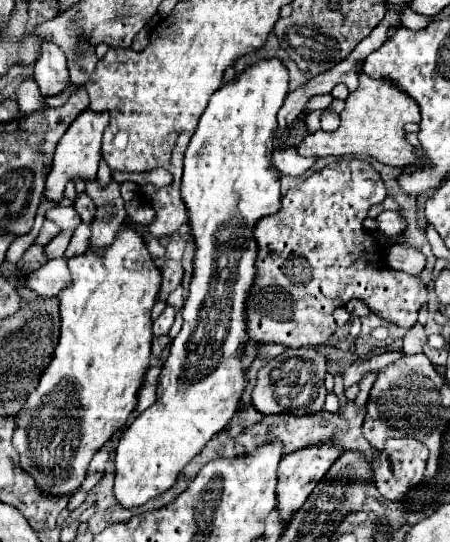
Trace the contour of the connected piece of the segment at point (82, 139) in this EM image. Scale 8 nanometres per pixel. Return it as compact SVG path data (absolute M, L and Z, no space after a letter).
M90 109L80 113L80 117L68 127L68 131L62 135L62 139L58 141L58 145L54 149L54 163L52 163L50 175L46 179L46 191L44 191L48 201L60 203L64 199L64 191L66 191L68 181L76 181L76 179L94 181L96 179L98 163L102 159L100 145L102 145L102 135L104 135L106 127L108 127L108 115L94 113Z

